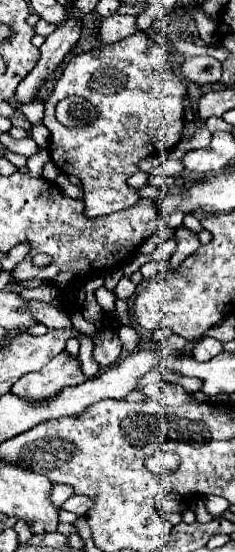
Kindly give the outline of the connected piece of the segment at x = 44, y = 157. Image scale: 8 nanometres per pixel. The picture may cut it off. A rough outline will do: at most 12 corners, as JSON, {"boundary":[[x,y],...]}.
{"boundary":[[39,149],[31,155],[27,169],[31,177],[43,177],[43,165],[49,161],[49,153]]}

